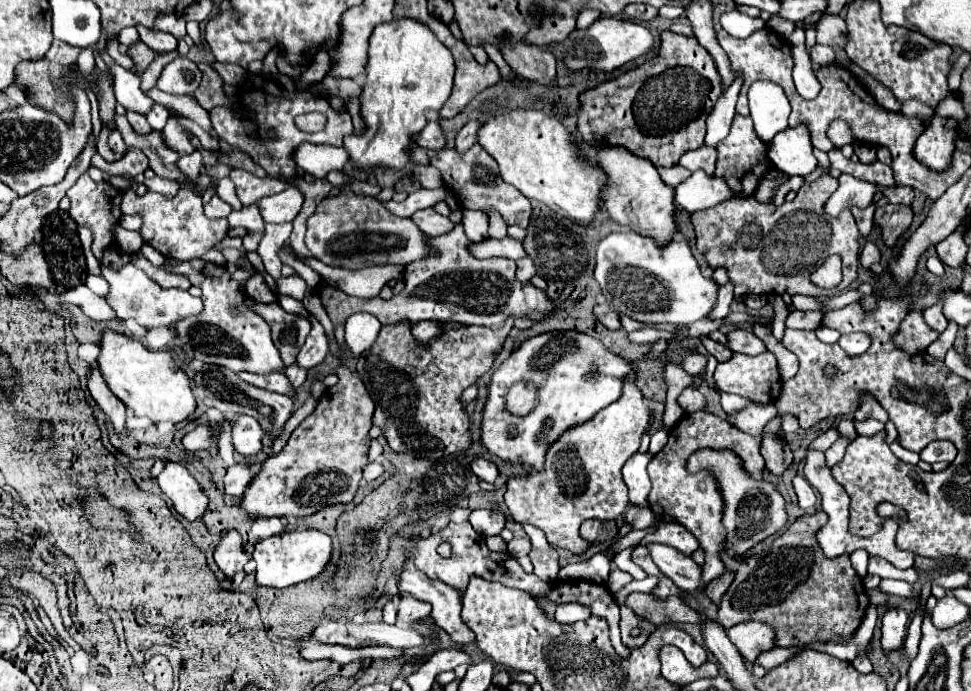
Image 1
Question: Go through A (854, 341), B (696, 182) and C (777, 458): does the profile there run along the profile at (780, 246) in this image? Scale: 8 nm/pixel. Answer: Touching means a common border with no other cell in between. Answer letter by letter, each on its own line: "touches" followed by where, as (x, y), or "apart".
A: apart
B: touches (713, 206)
C: apart

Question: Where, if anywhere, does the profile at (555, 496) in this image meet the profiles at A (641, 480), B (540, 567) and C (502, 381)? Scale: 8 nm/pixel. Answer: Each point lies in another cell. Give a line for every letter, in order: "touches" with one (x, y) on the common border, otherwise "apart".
A: touches (623, 478)
B: touches (543, 533)
C: touches (579, 424)

